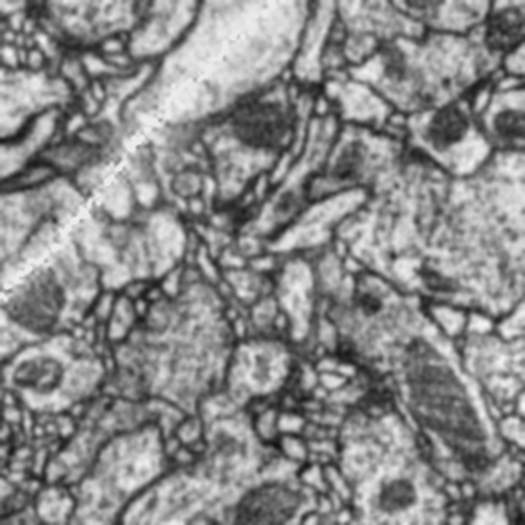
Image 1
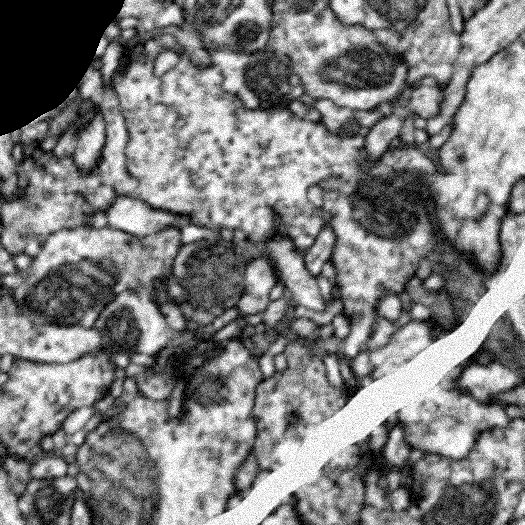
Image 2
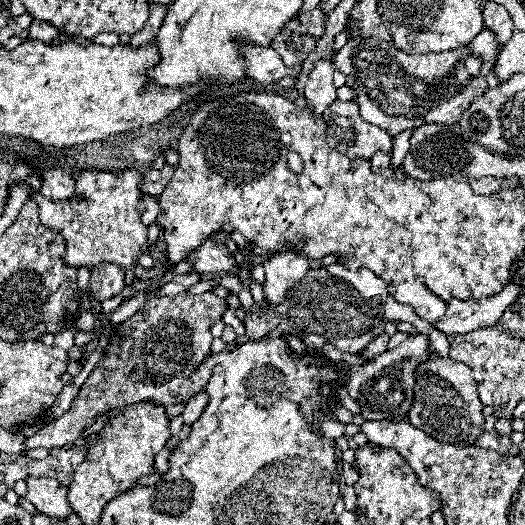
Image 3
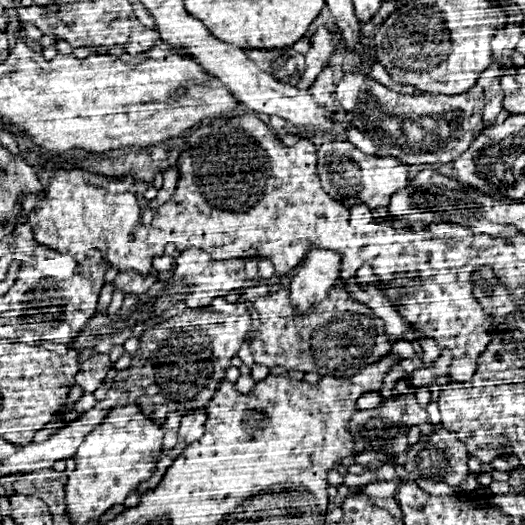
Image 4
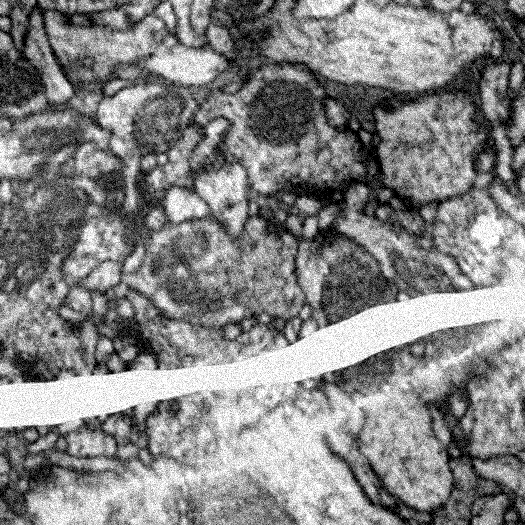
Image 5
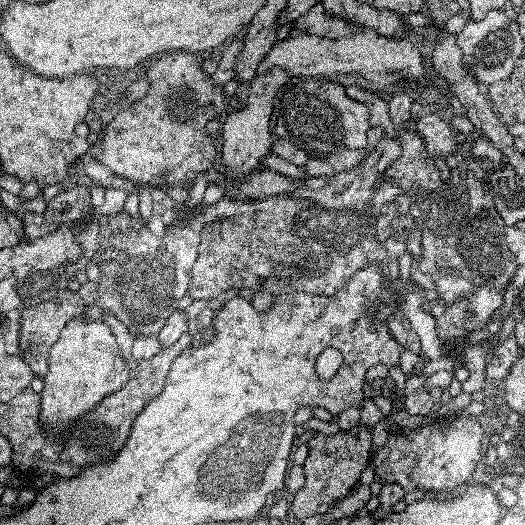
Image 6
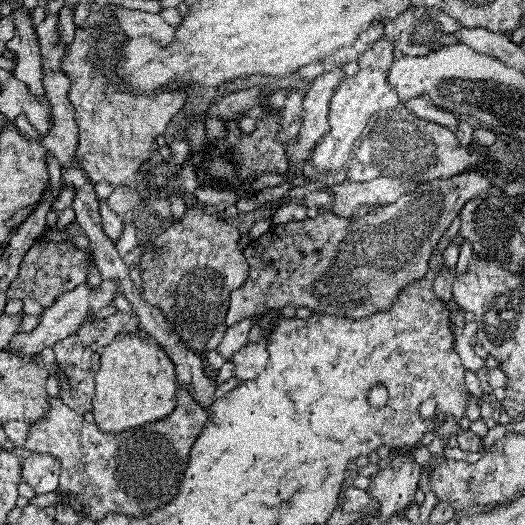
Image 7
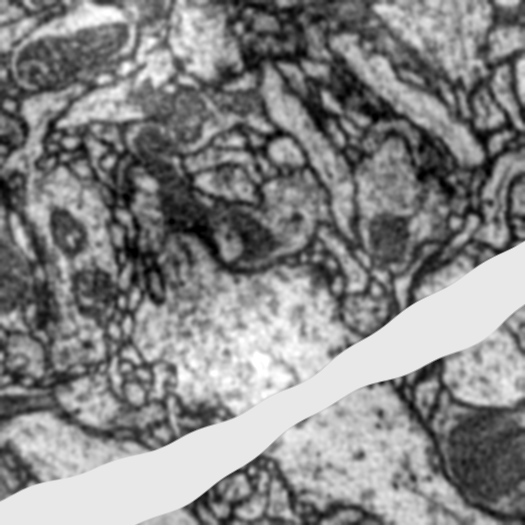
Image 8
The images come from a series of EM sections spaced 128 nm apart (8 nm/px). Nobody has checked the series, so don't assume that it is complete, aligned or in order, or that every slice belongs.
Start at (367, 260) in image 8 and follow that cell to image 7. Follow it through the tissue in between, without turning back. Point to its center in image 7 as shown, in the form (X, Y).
(353, 268)

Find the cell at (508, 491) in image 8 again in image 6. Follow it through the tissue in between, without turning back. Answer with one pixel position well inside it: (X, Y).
(103, 433)

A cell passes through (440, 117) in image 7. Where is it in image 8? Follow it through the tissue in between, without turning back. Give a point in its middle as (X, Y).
(158, 68)

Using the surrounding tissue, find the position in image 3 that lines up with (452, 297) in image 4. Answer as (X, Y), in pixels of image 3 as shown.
(428, 260)

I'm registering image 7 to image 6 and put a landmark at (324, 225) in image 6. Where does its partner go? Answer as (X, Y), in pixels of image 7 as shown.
(372, 250)

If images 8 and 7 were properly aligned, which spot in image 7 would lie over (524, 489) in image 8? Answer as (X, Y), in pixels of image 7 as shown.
(113, 506)

